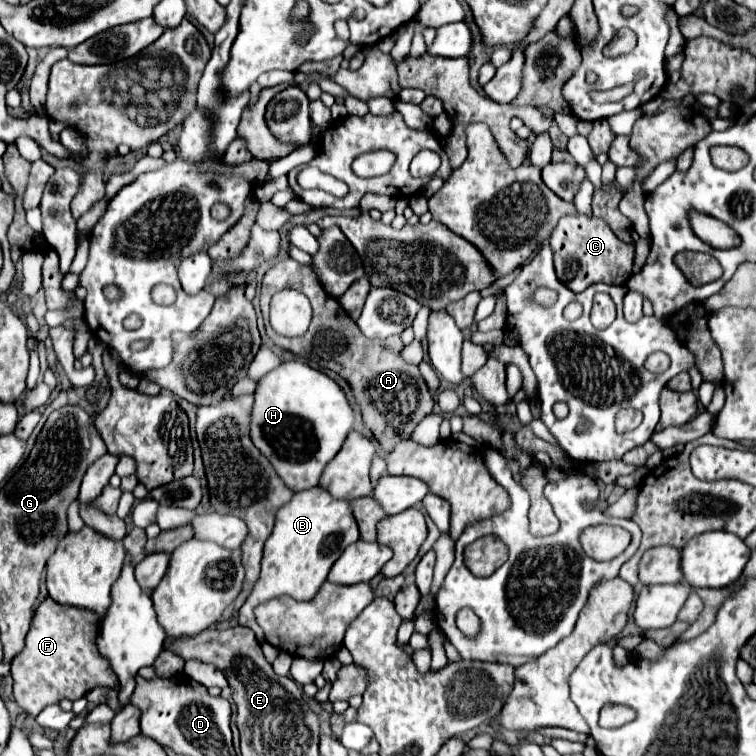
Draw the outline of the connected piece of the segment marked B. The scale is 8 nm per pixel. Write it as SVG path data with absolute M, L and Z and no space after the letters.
M315 486L315 488L309 488L309 490L301 490L301 492L295 492L293 500L287 502L279 512L277 512L277 518L275 518L275 528L271 532L271 536L267 538L265 542L265 552L263 552L263 560L261 560L261 576L251 592L251 596L247 598L247 602L241 606L239 610L239 618L237 622L241 626L247 626L247 628L255 628L255 634L259 632L257 624L253 624L253 608L261 602L267 602L271 598L277 598L277 596L291 596L295 600L311 600L317 590L321 588L321 584L325 582L331 566L335 564L335 560L343 554L343 550L357 542L359 540L359 528L357 528L357 522L353 518L353 512L351 512L351 504L349 500L337 500L333 498L325 488L321 486Z

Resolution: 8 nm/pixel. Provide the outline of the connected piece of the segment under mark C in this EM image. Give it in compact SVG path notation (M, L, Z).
M567 214L551 232L549 242L555 254L557 278L575 294L597 282L625 284L633 274L635 246L619 240L603 218L587 214Z

